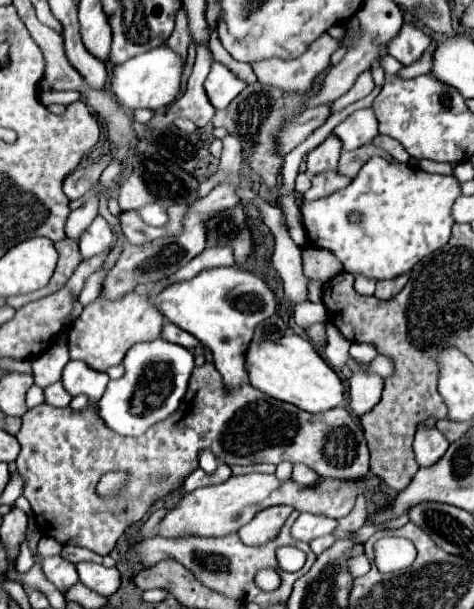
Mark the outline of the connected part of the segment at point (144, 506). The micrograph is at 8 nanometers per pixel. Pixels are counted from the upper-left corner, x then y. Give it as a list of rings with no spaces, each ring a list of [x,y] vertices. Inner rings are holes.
[[[212,363],[196,367],[188,393],[178,407],[178,413],[172,413],[166,421],[152,425],[142,437],[120,437],[112,429],[106,429],[104,421],[98,419],[96,407],[88,405],[84,411],[72,413],[68,407],[58,409],[50,405],[38,405],[28,409],[22,417],[22,429],[16,435],[22,451],[16,459],[18,471],[26,479],[24,497],[30,501],[36,525],[40,531],[62,545],[86,547],[98,555],[108,555],[120,535],[126,528],[142,519],[150,505],[178,489],[184,479],[198,467],[198,451],[212,449],[218,459],[228,465],[252,465],[252,463],[274,463],[290,461],[304,463],[314,469],[320,477],[338,477],[338,479],[362,479],[368,473],[370,453],[366,447],[364,431],[354,423],[350,413],[344,407],[332,409],[330,413],[308,413],[290,403],[268,397],[266,393],[254,389],[252,385],[242,385],[234,393],[224,391],[220,373]],[[126,469],[130,471],[130,481],[124,491],[115,498],[102,498],[96,495],[98,477],[106,471]]]

